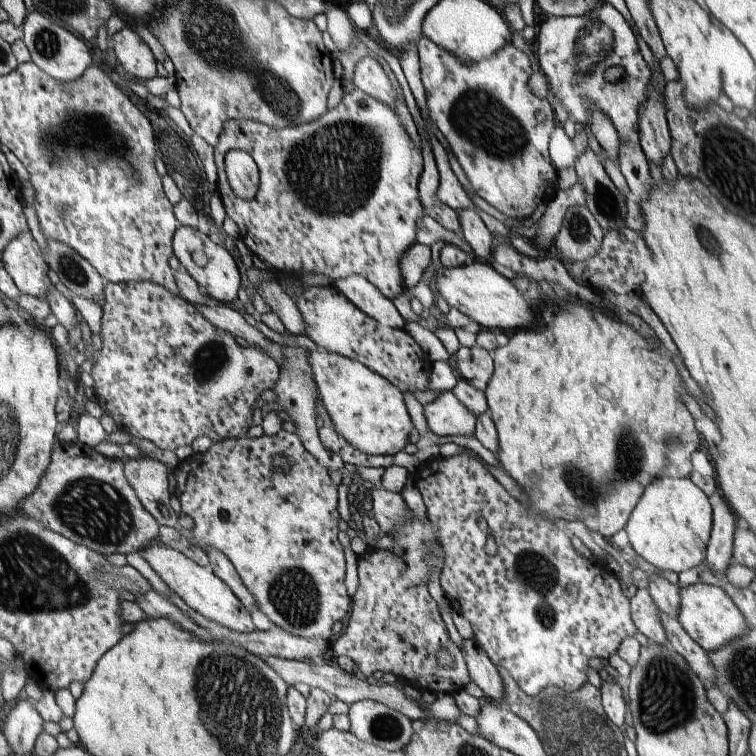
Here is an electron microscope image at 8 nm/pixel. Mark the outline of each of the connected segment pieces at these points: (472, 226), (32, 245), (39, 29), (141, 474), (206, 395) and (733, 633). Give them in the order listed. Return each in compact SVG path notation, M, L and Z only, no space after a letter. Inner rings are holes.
M472 209L462 210L458 214L465 242L476 257L488 260L492 256L492 234L486 228L486 224Z
M30 231L11 241L8 248L2 252L2 261L20 293L46 298L53 288L48 278L49 265L44 261Z
M36 11L28 14L24 20L22 32L22 40L30 52L32 63L38 65L43 72L54 77L55 80L68 83L80 79L86 68L92 64L92 56L82 38L76 38L72 32L46 20L42 14L38 14Z
M148 456L124 461L123 472L128 485L135 490L136 497L144 509L151 514L159 525L179 527L178 518L170 506L168 492L168 472L164 464Z
M149 281L128 282L128 283L110 283L108 282L105 292L106 299L102 305L102 334L101 340L103 346L99 348L99 360L94 364L90 375L94 380L93 389L95 391L96 403L109 414L114 421L118 430L131 434L136 438L152 441L160 449L175 451L180 446L192 445L194 440L201 436L209 436L213 440L222 441L238 437L253 426L252 422L252 404L260 396L262 390L272 389L279 380L279 372L282 370L279 362L270 356L264 349L250 346L238 346L234 338L230 338L224 330L218 330L211 324L194 304L188 303L181 296L175 296L162 285Z
M694 584L688 588L681 588L681 604L677 620L684 631L706 653L722 649L734 640L742 639L749 630L742 612L736 607L731 597L720 585Z

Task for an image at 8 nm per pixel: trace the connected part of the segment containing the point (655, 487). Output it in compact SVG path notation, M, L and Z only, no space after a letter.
M690 477L684 479L655 479L651 484L648 484L640 503L631 513L625 530L630 539L630 545L636 553L658 569L679 574L700 567L705 562L707 543L713 530L712 500L702 490L698 489L698 486L692 482Z

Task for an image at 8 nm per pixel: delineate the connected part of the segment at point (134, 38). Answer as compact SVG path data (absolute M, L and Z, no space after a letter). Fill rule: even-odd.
M130 25L114 34L114 51L128 74L144 81L156 77L156 60L142 38L130 30Z

